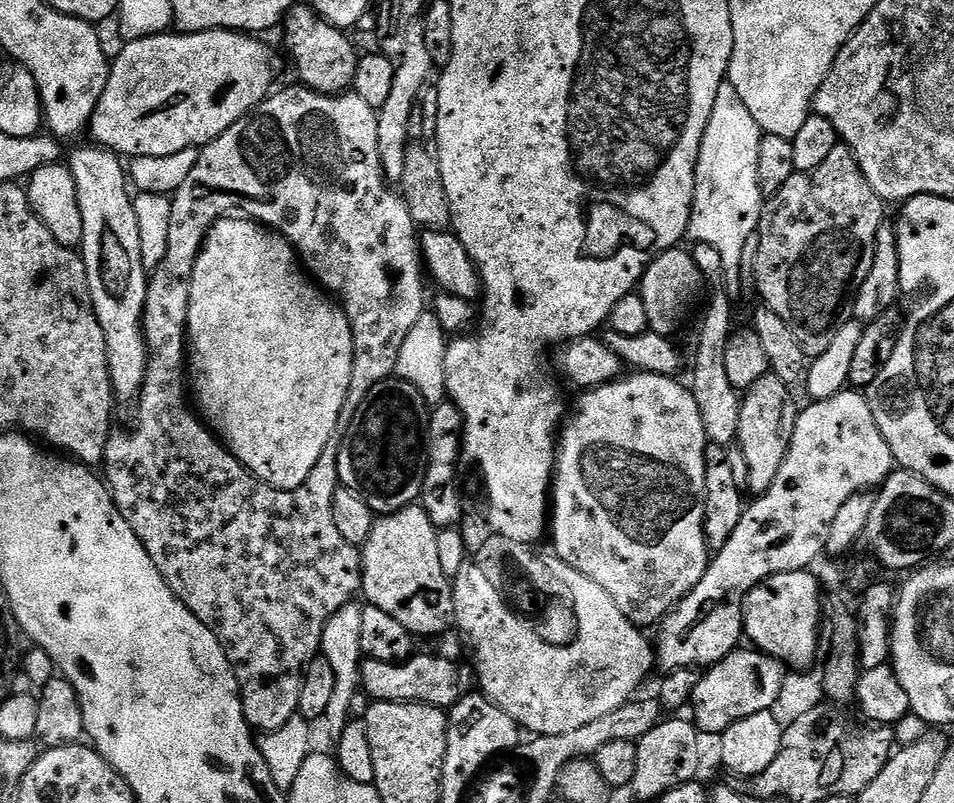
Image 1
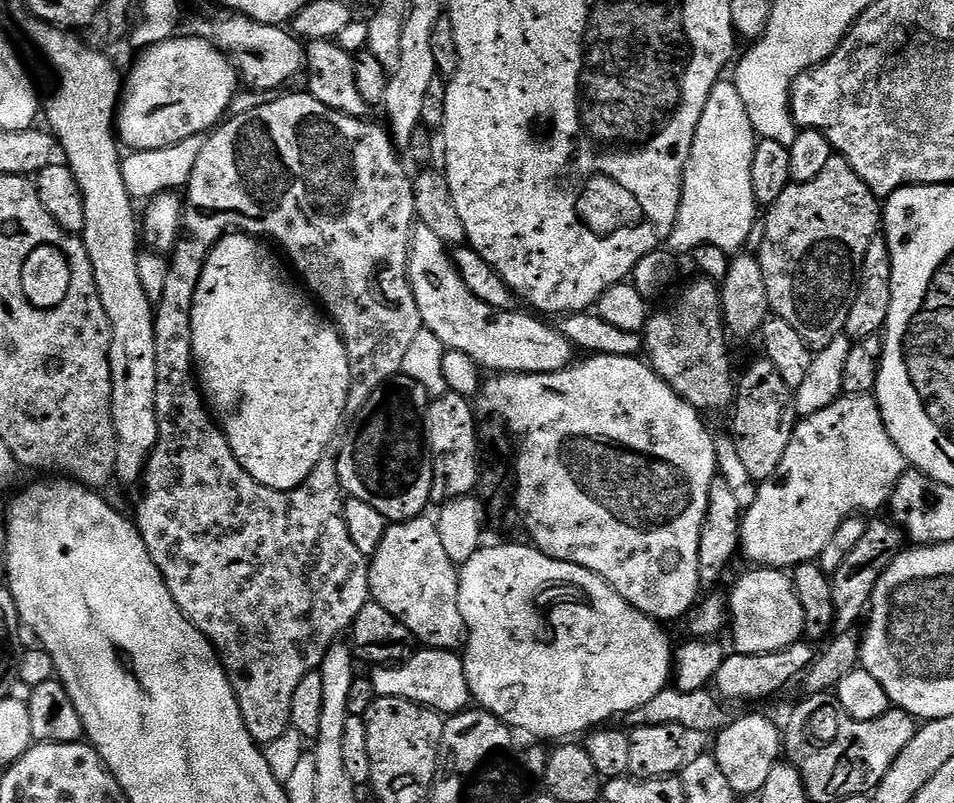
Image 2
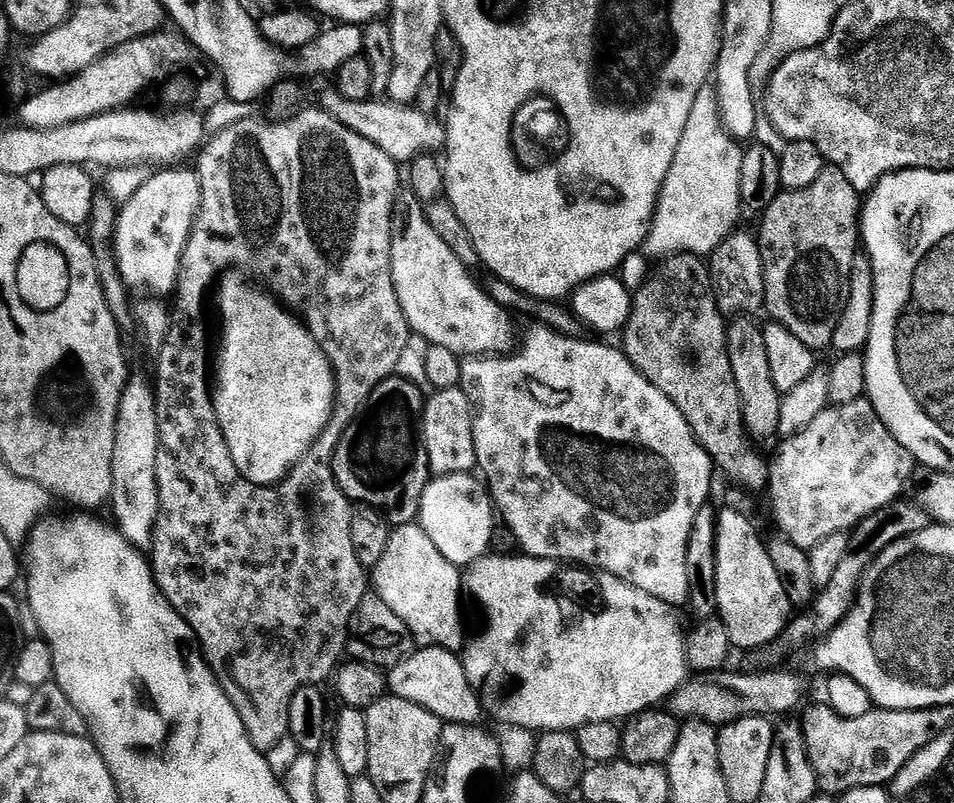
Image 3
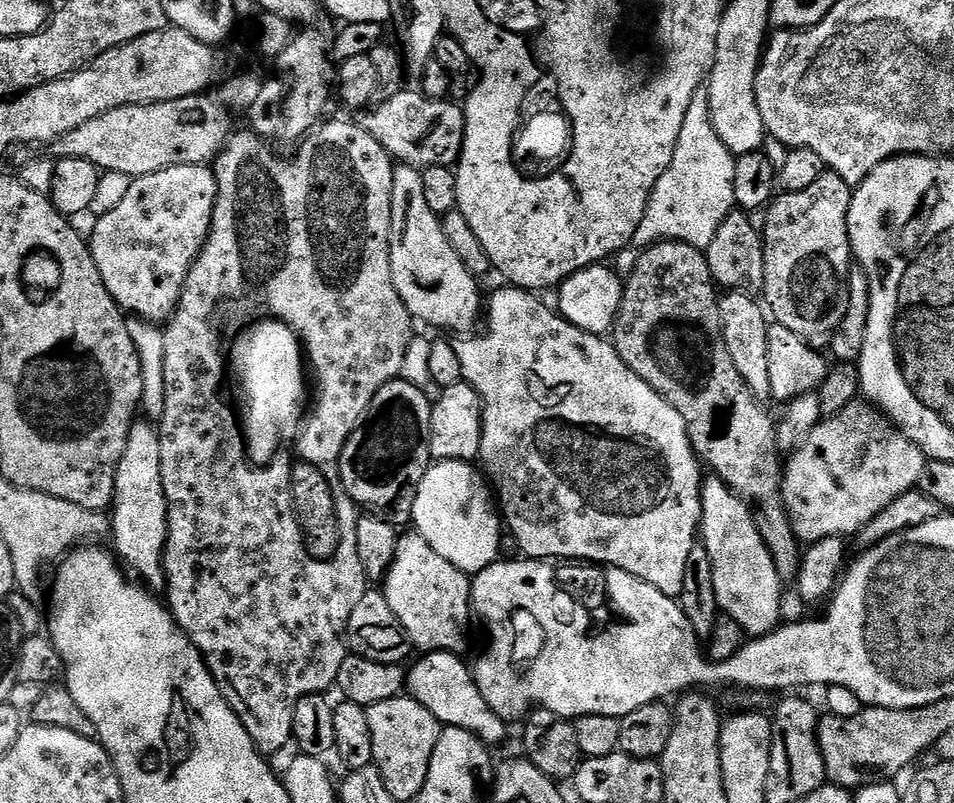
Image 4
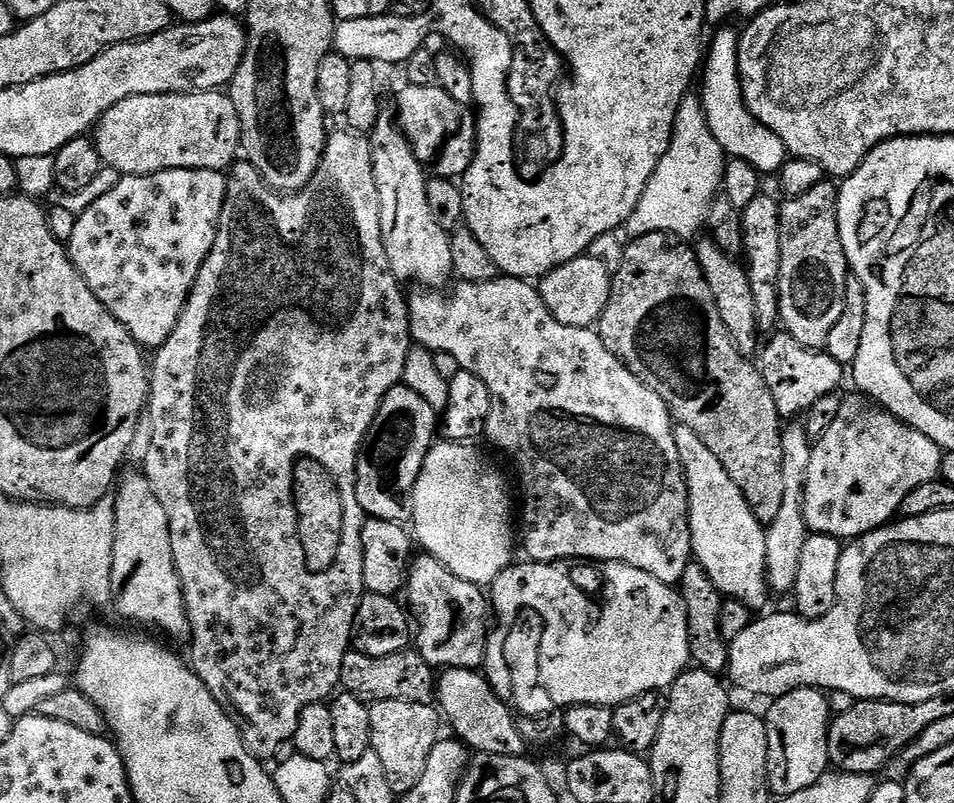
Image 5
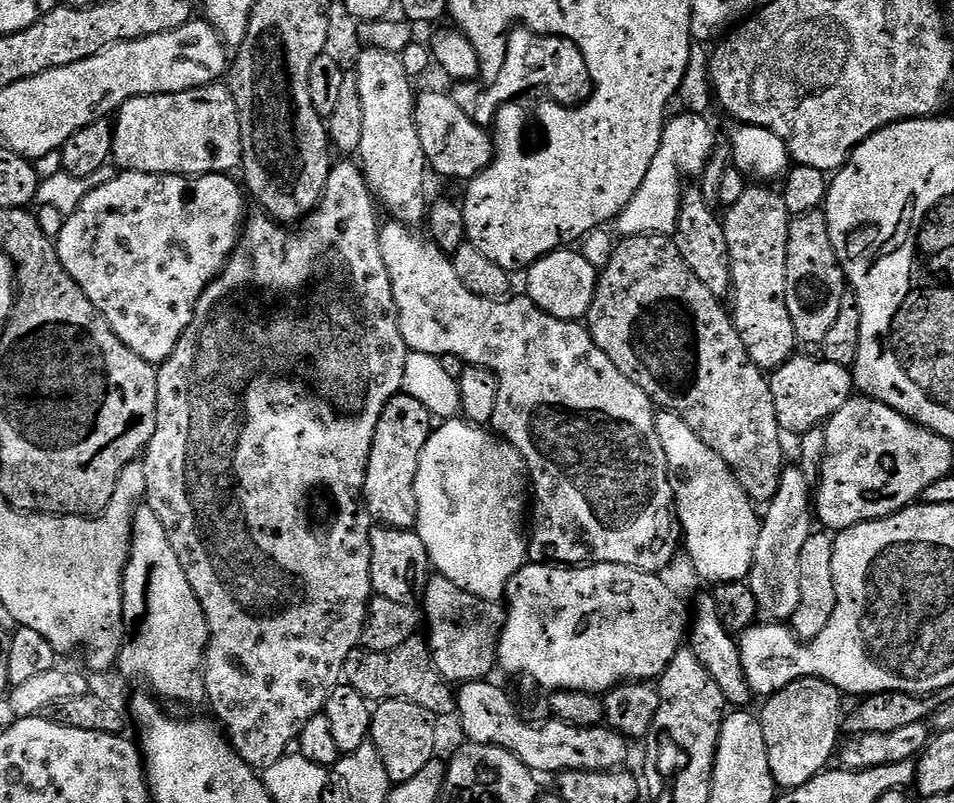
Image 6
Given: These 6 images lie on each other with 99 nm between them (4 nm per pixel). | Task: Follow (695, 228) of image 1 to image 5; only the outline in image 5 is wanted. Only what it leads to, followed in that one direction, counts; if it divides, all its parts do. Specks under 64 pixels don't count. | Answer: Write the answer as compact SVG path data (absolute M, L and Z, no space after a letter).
M695 94L684 96L674 118L670 146L654 174L650 174L650 182L646 182L646 190L642 190L638 206L634 206L634 214L630 214L627 235L635 238L669 232L685 238L695 237L695 232L707 225L708 212L716 197L721 195L725 163L726 153L722 146L718 146L718 138L714 138L710 130L703 99Z

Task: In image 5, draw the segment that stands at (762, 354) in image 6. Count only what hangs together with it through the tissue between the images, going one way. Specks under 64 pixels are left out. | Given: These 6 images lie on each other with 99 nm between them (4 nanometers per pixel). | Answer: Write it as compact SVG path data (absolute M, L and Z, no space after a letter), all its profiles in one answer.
M761 194L742 210L744 221L743 255L746 259L746 271L750 290L754 294L756 323L761 329L777 327L780 319L778 306L778 270L782 262L782 234L780 233L780 204L774 197Z

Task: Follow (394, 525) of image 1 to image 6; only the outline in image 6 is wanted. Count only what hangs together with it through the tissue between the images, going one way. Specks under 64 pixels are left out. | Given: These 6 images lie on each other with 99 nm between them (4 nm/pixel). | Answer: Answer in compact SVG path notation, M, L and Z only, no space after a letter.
M433 575L422 589L424 616L428 619L426 639L432 651L434 666L442 678L453 686L469 684L475 680L488 680L497 667L496 651L504 616L495 603L478 598L459 588L450 578Z

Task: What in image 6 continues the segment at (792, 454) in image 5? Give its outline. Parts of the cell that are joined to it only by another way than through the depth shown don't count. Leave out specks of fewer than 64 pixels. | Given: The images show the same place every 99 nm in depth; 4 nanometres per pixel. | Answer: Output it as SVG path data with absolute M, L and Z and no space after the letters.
M785 467L774 498L763 509L758 546L754 550L754 562L746 581L754 594L757 613L765 621L788 622L791 621L794 610L798 610L798 554L802 554L802 545L813 531L814 512L810 507L810 486L806 478L802 478L799 467Z

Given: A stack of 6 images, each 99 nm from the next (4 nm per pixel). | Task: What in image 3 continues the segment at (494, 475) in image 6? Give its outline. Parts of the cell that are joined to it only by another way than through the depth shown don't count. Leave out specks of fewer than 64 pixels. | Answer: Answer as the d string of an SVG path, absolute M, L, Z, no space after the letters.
M463 472L429 479L420 499L420 528L430 534L430 539L434 541L434 546L438 546L442 558L457 566L473 564L475 560L489 555L492 527L498 524L498 516L487 487L474 477L475 475Z

